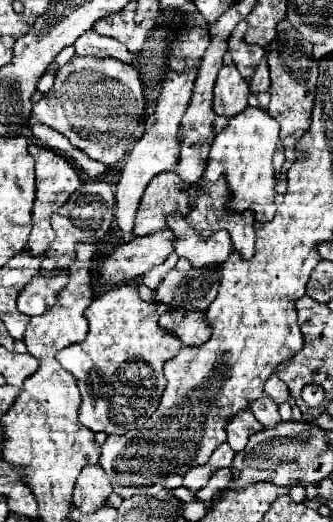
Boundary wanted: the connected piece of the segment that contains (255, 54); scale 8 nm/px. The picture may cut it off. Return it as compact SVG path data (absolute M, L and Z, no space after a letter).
M243 20L243 22L233 30L233 34L229 36L227 44L229 44L229 52L231 52L233 62L237 64L239 74L249 82L249 78L253 76L253 70L255 70L257 62L261 60L261 56L265 56L265 50L259 48L259 46L245 44L245 42L243 42L245 30L247 30L247 22Z

